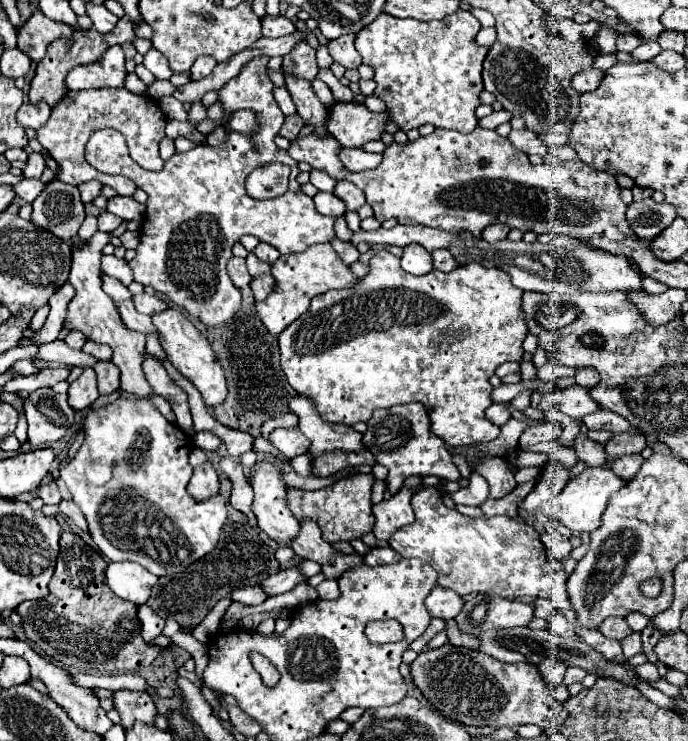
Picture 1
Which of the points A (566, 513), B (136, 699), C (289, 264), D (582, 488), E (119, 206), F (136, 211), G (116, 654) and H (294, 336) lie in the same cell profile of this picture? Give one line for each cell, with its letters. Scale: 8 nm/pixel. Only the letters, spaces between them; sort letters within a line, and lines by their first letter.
A D
B
C
E F
G
H

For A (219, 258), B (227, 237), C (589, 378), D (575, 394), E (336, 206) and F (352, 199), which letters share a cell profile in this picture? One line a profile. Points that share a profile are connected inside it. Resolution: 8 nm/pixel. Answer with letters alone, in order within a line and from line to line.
A B
C
D
E
F

